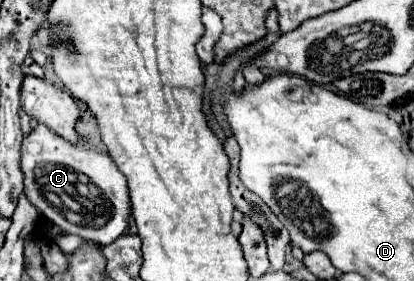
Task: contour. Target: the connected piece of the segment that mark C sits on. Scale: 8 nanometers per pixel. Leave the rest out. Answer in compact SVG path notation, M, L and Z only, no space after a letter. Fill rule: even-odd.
M38 123L22 141L24 193L40 217L58 225L64 233L80 235L98 245L116 241L128 227L130 197L126 177L106 153L72 145ZM92 181L92 183L90 183Z

